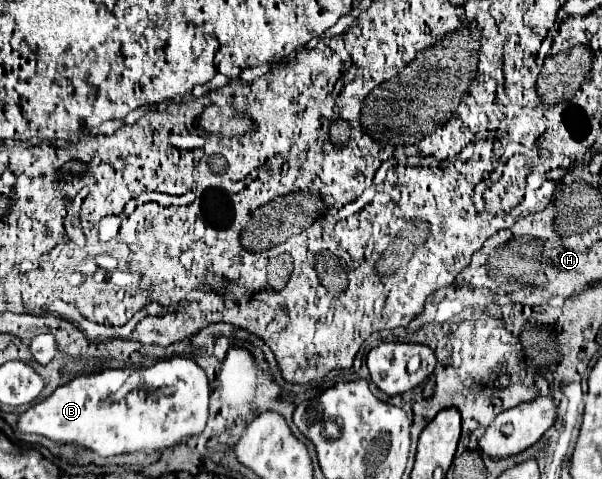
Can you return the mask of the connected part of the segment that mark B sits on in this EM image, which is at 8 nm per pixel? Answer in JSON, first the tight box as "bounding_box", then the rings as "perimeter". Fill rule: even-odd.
{"bounding_box":[17,358,209,456],"perimeter":[[[191,358],[161,360],[151,368],[113,368],[85,374],[17,416],[21,432],[39,434],[57,446],[93,450],[99,456],[165,450],[197,436],[207,422],[209,382]]]}

